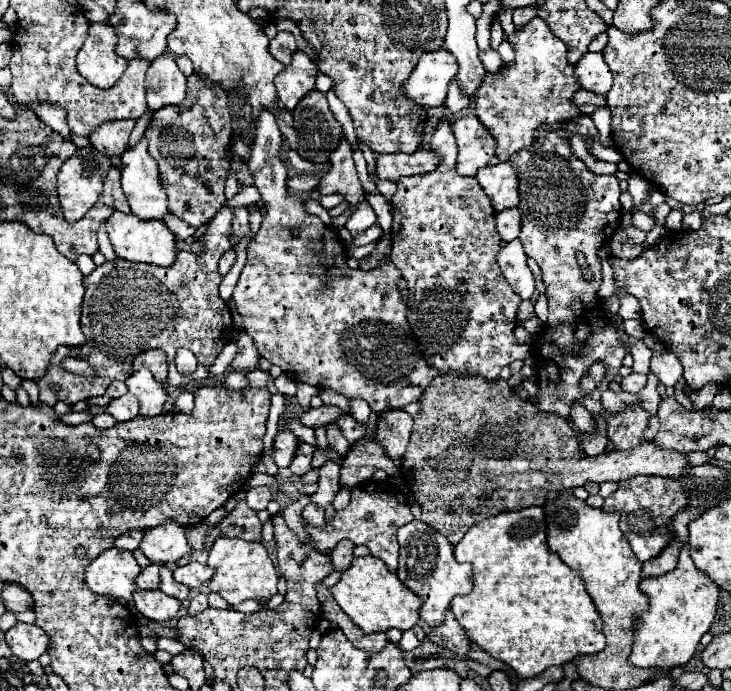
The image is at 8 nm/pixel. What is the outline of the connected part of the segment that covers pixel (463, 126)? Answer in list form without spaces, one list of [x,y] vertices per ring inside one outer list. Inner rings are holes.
[[[464,116],[452,124],[458,144],[458,172],[462,176],[476,176],[478,168],[488,166],[496,152],[496,142],[476,116]]]

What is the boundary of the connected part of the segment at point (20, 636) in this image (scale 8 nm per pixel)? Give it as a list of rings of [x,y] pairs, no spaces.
[[[16,622],[6,632],[6,642],[14,656],[28,662],[38,660],[50,646],[50,638],[42,628],[34,624],[24,624],[24,622]]]

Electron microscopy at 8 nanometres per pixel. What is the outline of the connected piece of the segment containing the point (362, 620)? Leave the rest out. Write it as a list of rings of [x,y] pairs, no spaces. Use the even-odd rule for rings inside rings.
[[[374,556],[354,558],[352,566],[346,572],[342,572],[340,582],[330,592],[338,602],[338,606],[348,614],[348,618],[366,634],[386,632],[390,628],[398,628],[404,632],[422,622],[418,614],[422,606],[420,596],[416,596],[410,588],[406,588],[400,582],[400,578],[388,572],[386,564],[382,560],[376,560]]]

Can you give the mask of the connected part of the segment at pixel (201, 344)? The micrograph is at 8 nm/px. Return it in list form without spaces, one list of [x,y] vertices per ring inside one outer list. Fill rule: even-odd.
[[[220,208],[208,224],[206,234],[200,236],[206,244],[206,252],[202,256],[180,250],[176,262],[168,268],[156,268],[152,264],[128,264],[128,260],[116,258],[114,262],[106,262],[98,266],[90,276],[86,276],[82,330],[88,342],[78,348],[60,346],[56,350],[50,370],[46,372],[46,376],[36,380],[40,388],[40,402],[48,406],[54,406],[56,400],[76,404],[80,400],[102,396],[110,382],[126,380],[132,374],[132,364],[128,360],[150,348],[162,348],[168,354],[170,362],[178,348],[188,348],[198,358],[198,368],[190,376],[180,374],[176,370],[176,364],[170,364],[168,384],[184,386],[208,378],[208,366],[216,360],[222,346],[230,342],[234,334],[230,308],[218,294],[222,280],[218,272],[218,260],[230,248],[230,242],[226,238],[226,234],[232,230],[230,224],[232,208]],[[66,356],[86,360],[94,368],[96,378],[84,378],[62,368],[62,360]],[[52,384],[60,386],[58,396],[50,390]]]

